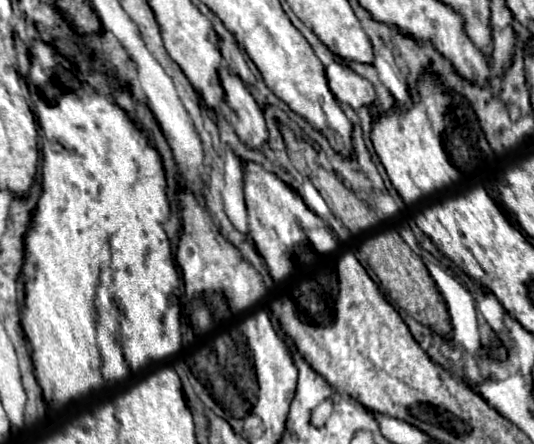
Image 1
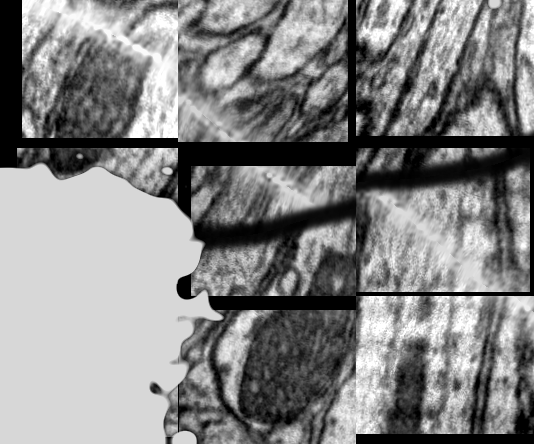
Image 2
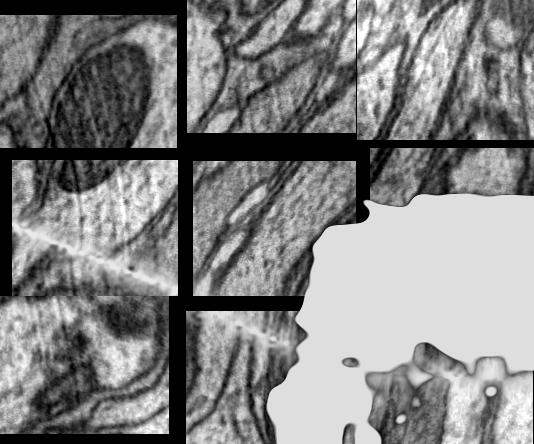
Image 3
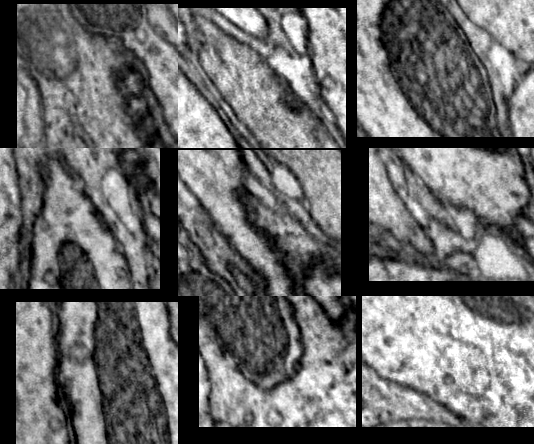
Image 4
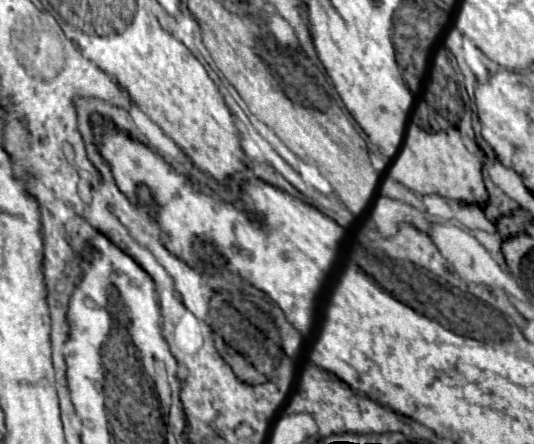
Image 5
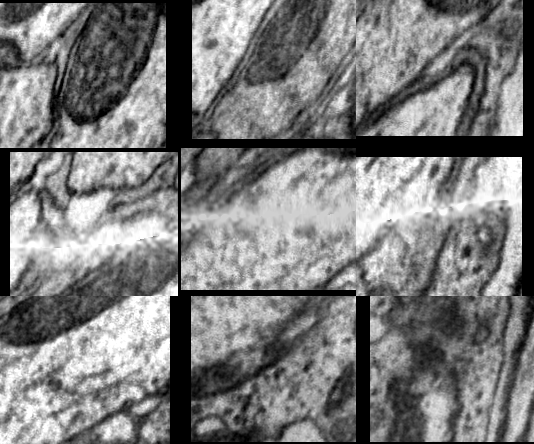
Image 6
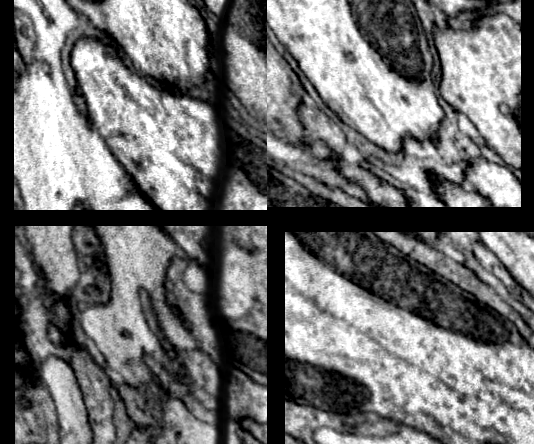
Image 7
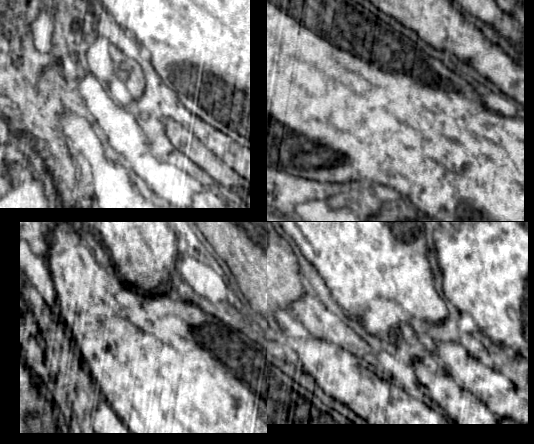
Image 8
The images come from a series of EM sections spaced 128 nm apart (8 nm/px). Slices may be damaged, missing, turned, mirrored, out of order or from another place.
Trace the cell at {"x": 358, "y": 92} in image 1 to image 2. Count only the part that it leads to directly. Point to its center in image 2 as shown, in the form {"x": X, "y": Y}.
{"x": 219, "y": 71}

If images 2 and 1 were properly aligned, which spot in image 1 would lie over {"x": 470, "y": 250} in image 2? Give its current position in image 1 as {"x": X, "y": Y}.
{"x": 62, "y": 275}

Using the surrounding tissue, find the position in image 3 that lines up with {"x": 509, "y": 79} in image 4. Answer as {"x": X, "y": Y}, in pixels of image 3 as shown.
{"x": 31, "y": 114}

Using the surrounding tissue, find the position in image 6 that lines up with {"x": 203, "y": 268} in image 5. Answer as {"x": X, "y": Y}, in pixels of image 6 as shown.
{"x": 342, "y": 253}

